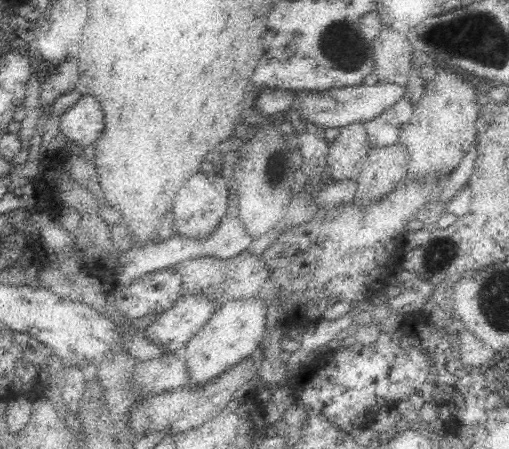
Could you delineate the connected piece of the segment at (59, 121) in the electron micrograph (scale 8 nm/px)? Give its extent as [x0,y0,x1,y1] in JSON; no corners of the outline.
[54,92,104,151]

